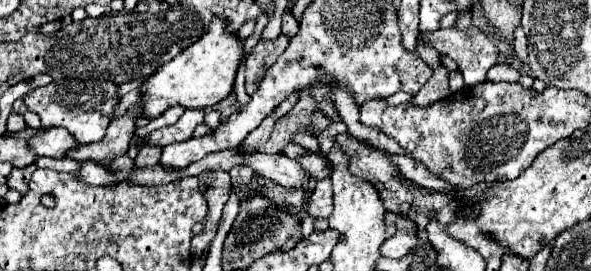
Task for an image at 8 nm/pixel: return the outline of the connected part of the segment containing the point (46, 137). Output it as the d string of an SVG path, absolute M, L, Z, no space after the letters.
M46 128L44 132L32 136L28 140L30 146L34 146L34 152L38 156L52 156L52 158L64 158L66 148L76 146L74 138L64 128Z

